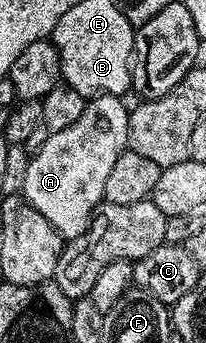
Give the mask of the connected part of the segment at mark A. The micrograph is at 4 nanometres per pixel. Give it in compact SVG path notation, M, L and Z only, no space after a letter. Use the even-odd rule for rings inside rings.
M102 95L92 98L86 104L83 115L79 115L79 119L71 123L71 127L63 127L63 131L51 135L47 143L43 143L43 147L30 156L23 196L65 239L77 237L90 228L95 217L93 208L102 204L105 196L104 188L110 178L111 167L129 145L130 110L127 105L125 109L123 102L121 97Z

